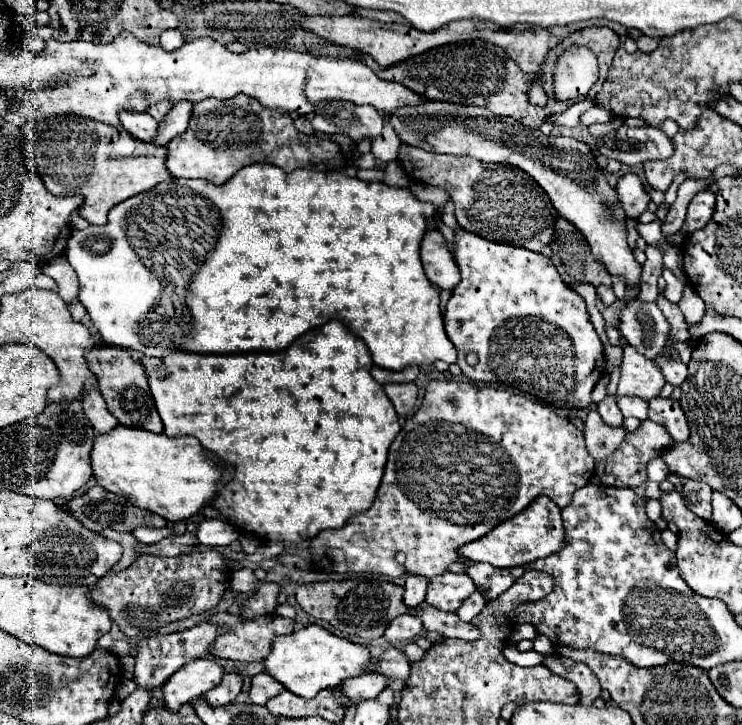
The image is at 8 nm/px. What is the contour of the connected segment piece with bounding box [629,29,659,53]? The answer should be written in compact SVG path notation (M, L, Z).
M629 31L629 37L633 37L635 39L635 43L637 43L637 47L639 47L639 51L645 51L645 53L651 53L651 51L655 51L657 47L659 47L659 39L657 37L645 37L643 33L639 33L639 31Z

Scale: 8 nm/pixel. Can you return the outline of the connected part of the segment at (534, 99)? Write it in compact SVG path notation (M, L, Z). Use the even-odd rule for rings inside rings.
M535 81L535 83L533 83L531 93L529 93L529 101L531 101L533 105L547 105L547 95L545 95L543 87L539 85L539 81Z

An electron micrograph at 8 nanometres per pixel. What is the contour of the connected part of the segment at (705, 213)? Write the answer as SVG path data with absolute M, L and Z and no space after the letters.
M705 189L693 197L693 201L687 207L687 219L683 223L681 233L691 235L697 229L703 229L715 211L715 193L711 189Z

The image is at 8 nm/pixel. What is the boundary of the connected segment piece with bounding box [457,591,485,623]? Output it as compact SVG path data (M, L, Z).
M475 591L475 593L457 609L457 617L459 617L461 621L469 623L475 615L481 613L483 607L485 607L485 599L483 599L483 595L481 595L479 591Z

